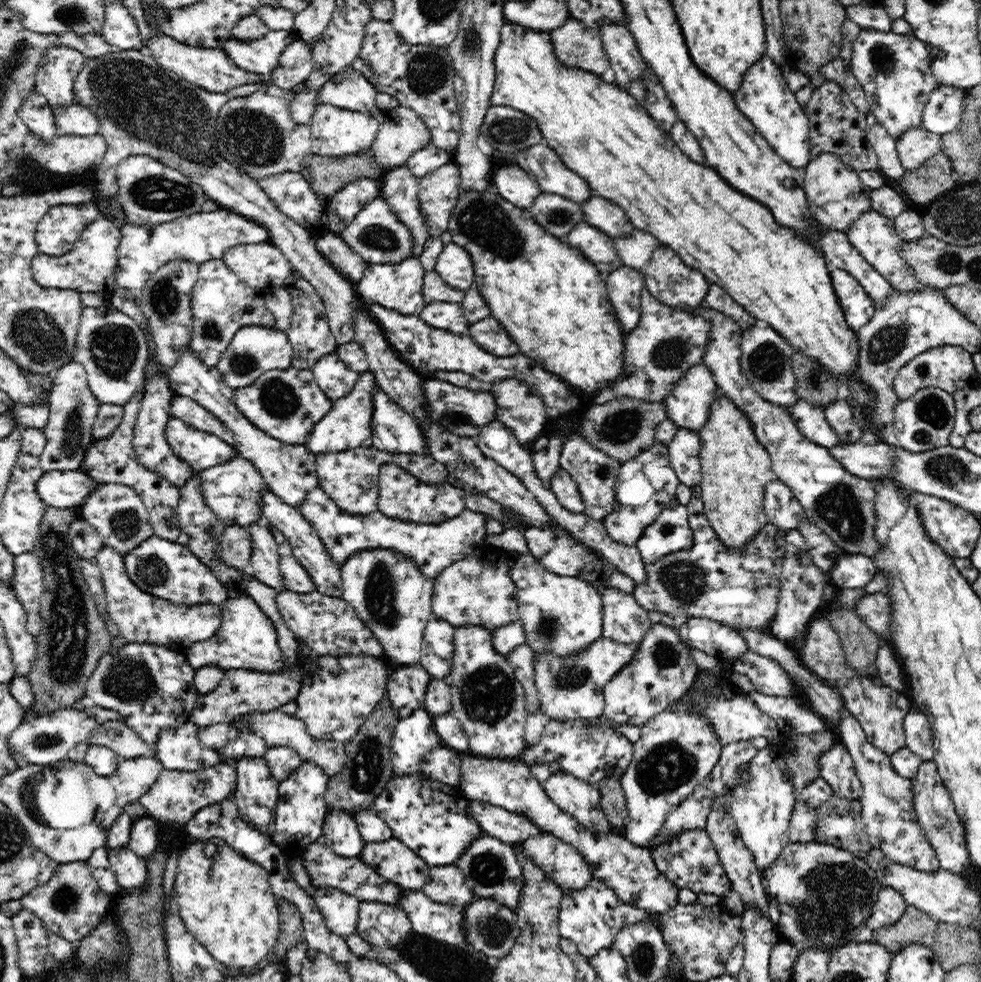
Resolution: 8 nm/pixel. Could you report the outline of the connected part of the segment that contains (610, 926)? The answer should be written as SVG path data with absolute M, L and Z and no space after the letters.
M593 878L582 890L566 892L560 901L559 933L574 942L578 952L589 959L602 948L608 948L618 931L626 925L643 921L649 912L622 902L618 895L600 879Z

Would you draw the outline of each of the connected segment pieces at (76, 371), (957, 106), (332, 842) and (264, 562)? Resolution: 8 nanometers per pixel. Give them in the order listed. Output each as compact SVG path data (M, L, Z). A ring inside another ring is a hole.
M68 361L52 374L53 385L49 390L49 415L43 431L47 444L39 456L43 472L73 471L81 467L86 449L95 441L91 428L101 403L88 386L83 364Z
M940 83L925 105L921 127L934 134L948 134L960 124L962 114L961 88Z
M329 809L322 823L320 841L344 858L358 857L366 844L351 815L340 809Z
M261 521L254 522L246 528L252 542L251 562L247 571L254 579L281 593L286 589L281 576L278 545L274 541L274 536L268 531L268 526Z

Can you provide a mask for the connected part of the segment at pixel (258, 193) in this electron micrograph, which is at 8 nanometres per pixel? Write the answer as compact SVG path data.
M117 49L104 57L88 59L74 83L75 103L88 108L98 117L98 133L106 139L107 150L97 169L92 186L100 197L116 199L115 173L123 158L143 154L152 157L190 178L202 187L209 198L221 208L259 222L268 232L269 240L288 259L318 293L326 308L326 317L336 344L354 341L357 310L354 308L356 287L318 251L308 230L277 209L255 178L226 160L216 146L214 129L219 111L226 102L238 96L236 90L226 94L210 93L178 75L162 69L145 51Z

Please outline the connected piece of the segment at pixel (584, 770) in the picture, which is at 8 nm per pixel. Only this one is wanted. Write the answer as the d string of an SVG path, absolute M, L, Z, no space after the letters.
M601 717L592 719L576 719L564 722L550 720L546 723L540 742L527 746L520 760L526 764L550 764L558 762L562 771L570 773L591 785L596 785L604 777L614 775L619 777L630 764L633 742L617 733L617 730L607 726Z

